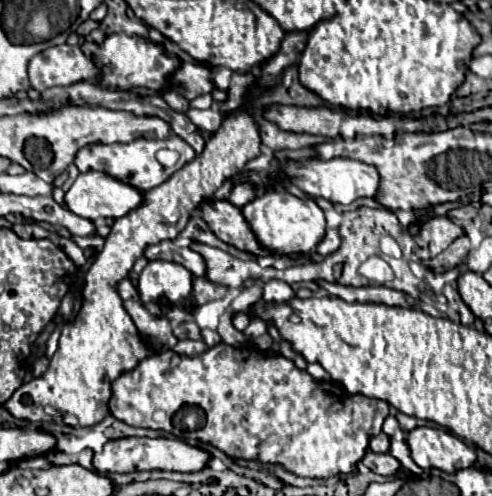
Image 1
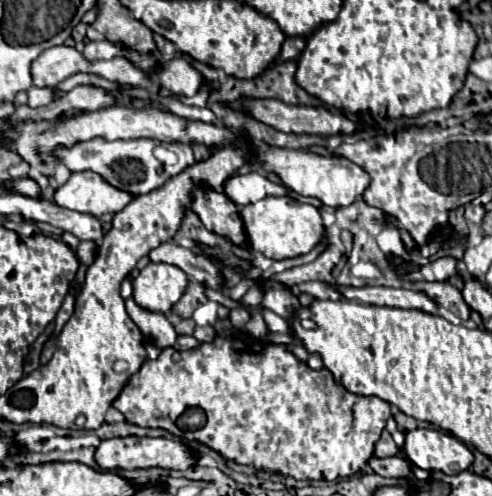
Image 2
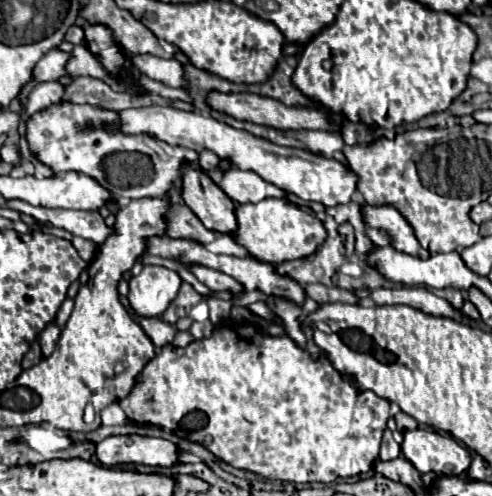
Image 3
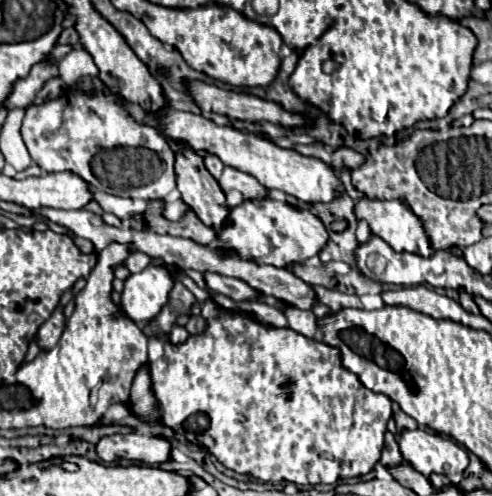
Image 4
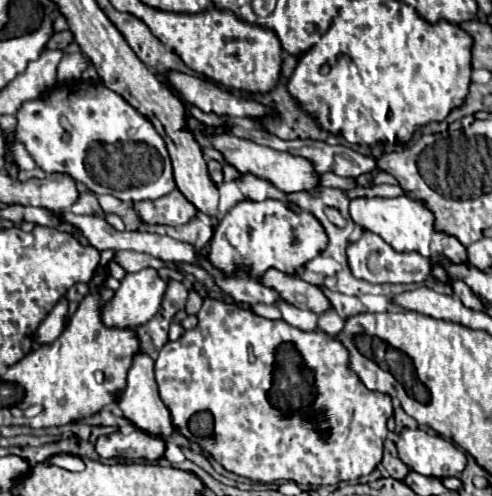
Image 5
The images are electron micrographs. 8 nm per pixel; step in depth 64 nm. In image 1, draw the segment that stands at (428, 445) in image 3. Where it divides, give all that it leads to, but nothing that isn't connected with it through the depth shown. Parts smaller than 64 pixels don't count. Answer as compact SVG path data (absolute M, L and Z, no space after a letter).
M414 428L408 432L406 444L412 460L424 470L438 468L452 474L476 462L474 448L442 428Z

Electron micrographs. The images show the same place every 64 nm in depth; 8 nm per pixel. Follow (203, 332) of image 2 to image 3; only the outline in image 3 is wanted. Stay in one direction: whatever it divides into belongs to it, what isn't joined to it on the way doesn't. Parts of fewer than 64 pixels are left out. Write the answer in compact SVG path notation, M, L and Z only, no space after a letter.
M204 320L204 322L192 322L190 326L190 334L194 338L208 338L212 334L212 322L210 320Z

